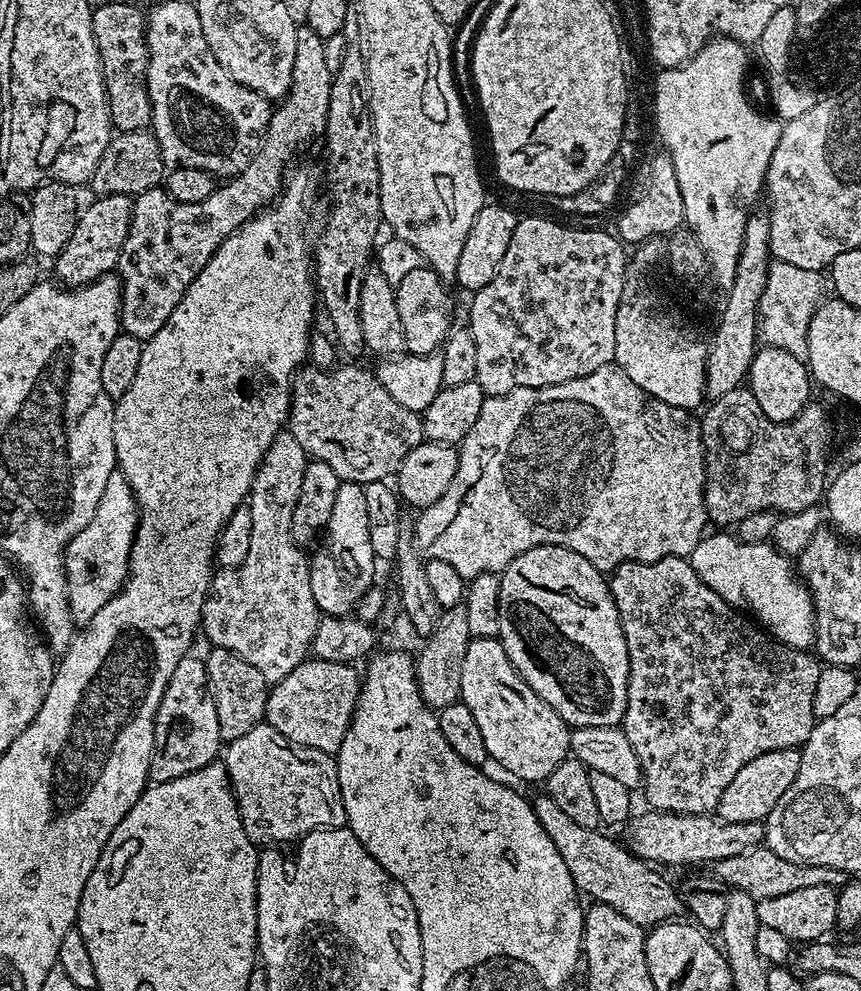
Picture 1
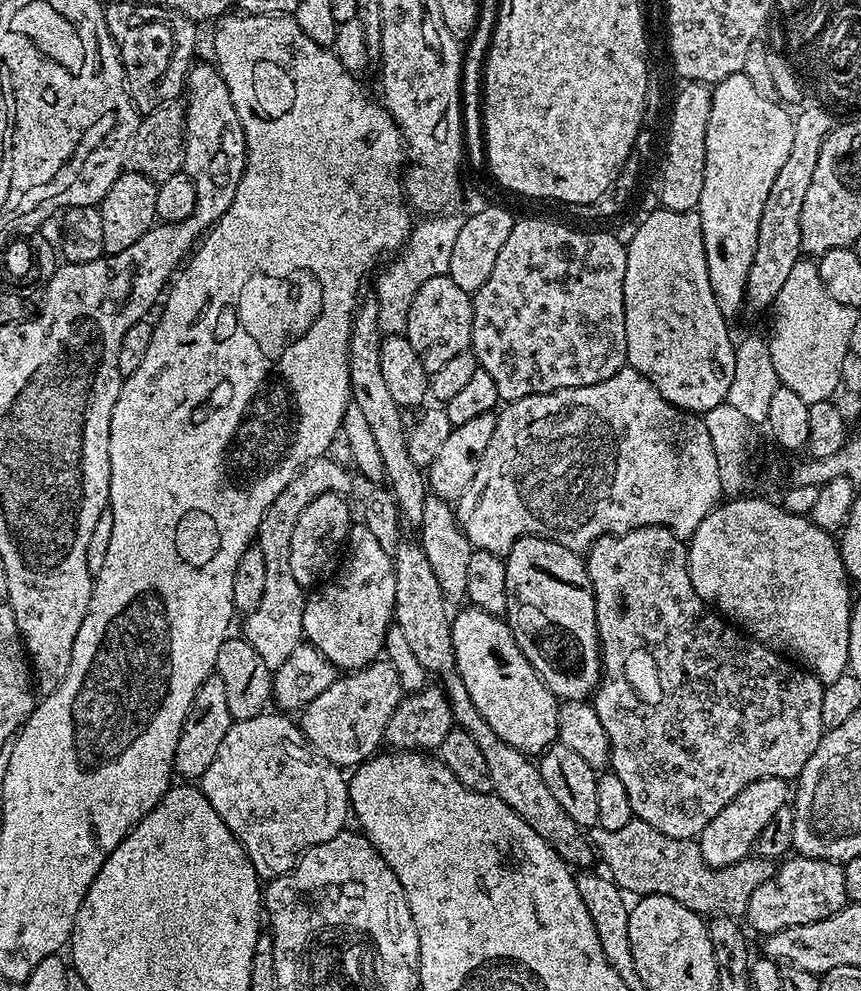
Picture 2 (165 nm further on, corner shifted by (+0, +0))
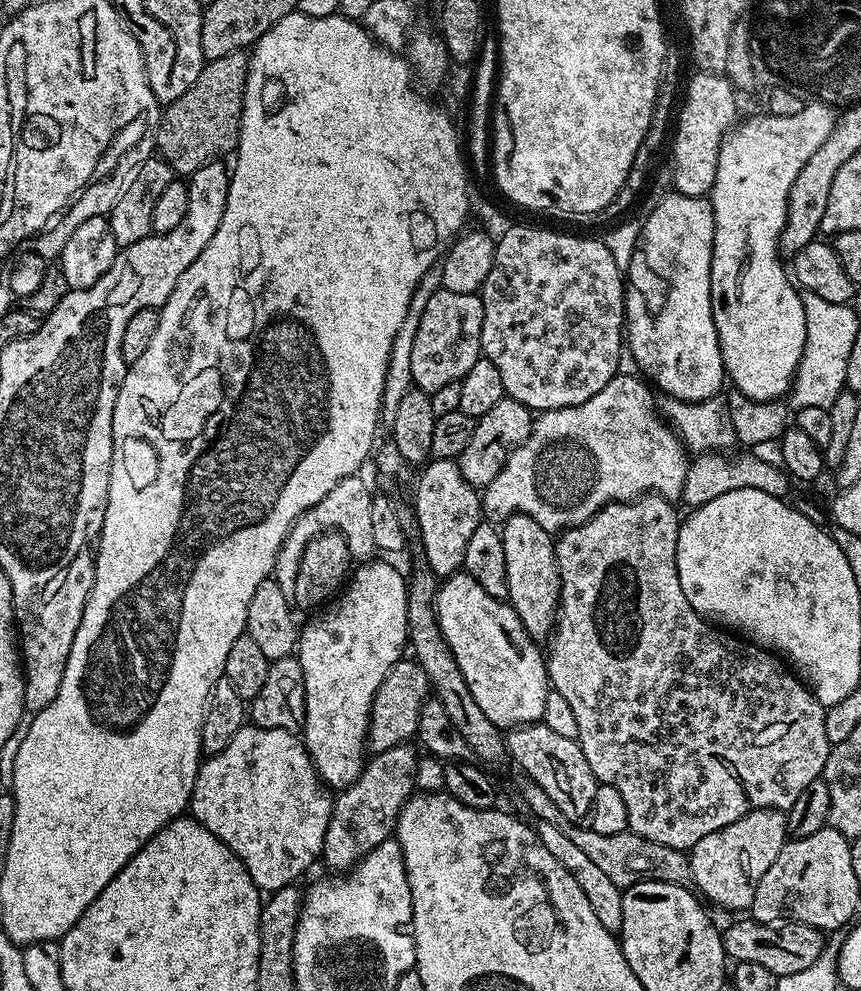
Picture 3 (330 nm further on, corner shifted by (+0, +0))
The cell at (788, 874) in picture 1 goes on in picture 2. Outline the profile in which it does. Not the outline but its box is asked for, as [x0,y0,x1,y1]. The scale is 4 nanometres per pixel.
[590,818,777,918]

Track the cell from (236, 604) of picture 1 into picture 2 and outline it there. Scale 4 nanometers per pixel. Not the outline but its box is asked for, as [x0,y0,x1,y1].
[242,454,353,670]

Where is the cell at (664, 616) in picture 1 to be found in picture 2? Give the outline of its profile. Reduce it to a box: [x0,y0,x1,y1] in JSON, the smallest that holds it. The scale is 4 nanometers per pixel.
[586,528,826,840]

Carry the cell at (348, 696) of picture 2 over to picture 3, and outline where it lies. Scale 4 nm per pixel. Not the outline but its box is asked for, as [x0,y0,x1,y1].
[366,658,430,753]

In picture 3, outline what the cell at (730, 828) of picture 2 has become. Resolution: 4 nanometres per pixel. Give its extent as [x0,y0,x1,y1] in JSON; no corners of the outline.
[690,807,788,909]

